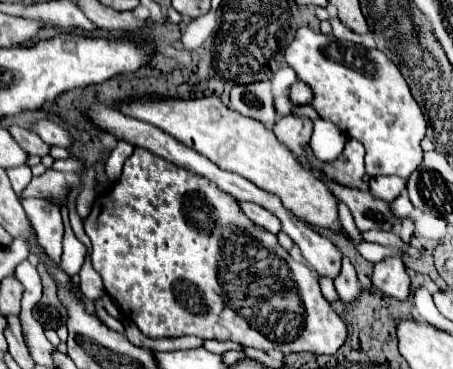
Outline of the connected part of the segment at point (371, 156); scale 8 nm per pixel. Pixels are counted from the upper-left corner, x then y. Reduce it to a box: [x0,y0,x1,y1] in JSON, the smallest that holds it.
[306,30,428,179]

